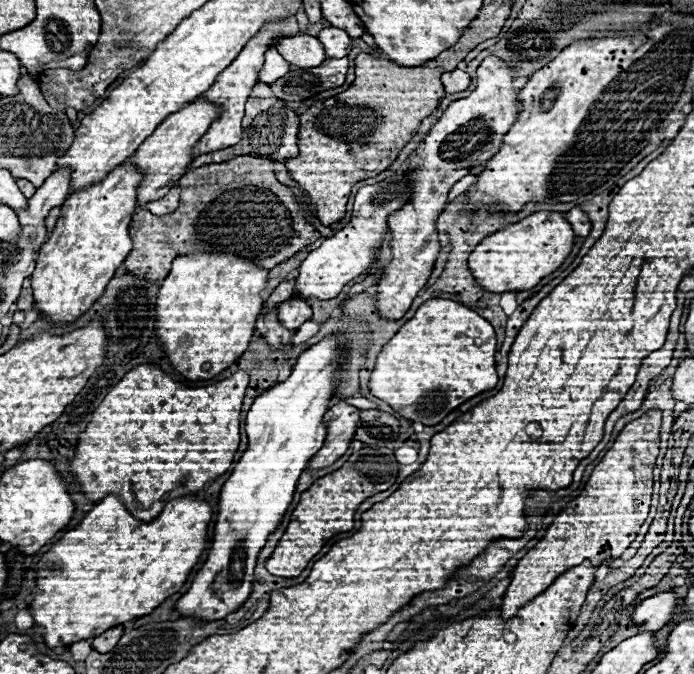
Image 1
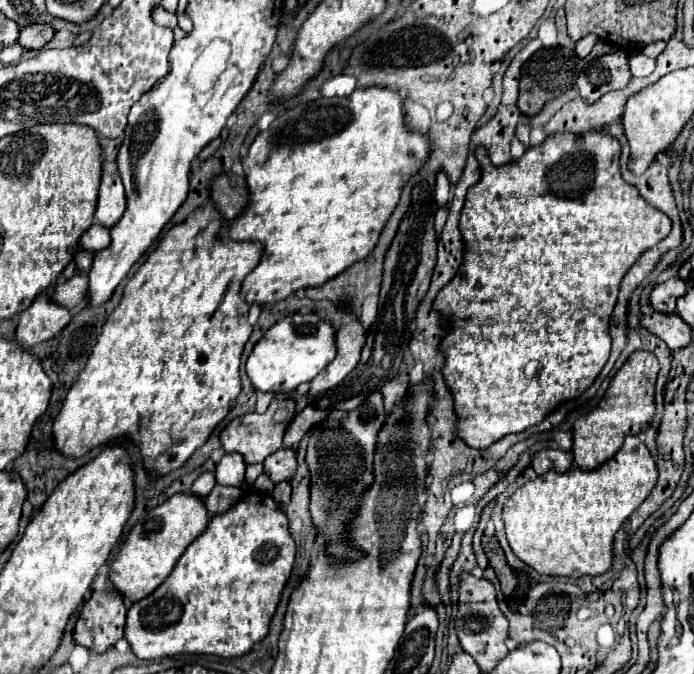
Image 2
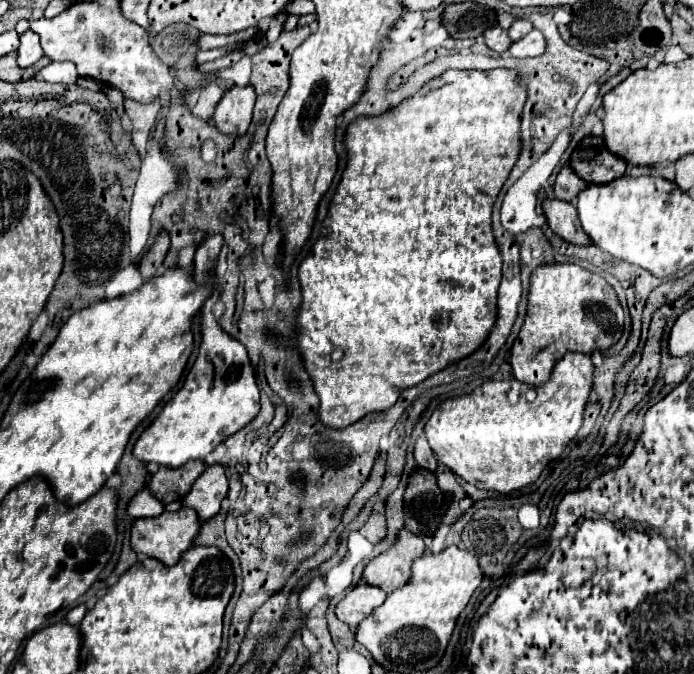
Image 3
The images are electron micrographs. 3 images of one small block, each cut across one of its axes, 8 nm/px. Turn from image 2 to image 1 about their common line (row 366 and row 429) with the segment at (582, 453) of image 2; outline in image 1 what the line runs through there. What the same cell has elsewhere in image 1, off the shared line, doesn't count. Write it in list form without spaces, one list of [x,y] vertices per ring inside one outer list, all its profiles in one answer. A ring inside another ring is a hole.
[[[648,410],[620,430],[614,446],[592,470],[580,496],[562,508],[562,512],[546,528],[546,536],[538,540],[538,544],[518,562],[502,600],[504,620],[516,616],[520,606],[544,592],[568,568],[574,568],[584,560],[590,560],[594,566],[616,560],[630,546],[630,542],[634,542],[638,528],[644,524],[650,510],[652,470],[660,448],[660,420],[660,410]]]

